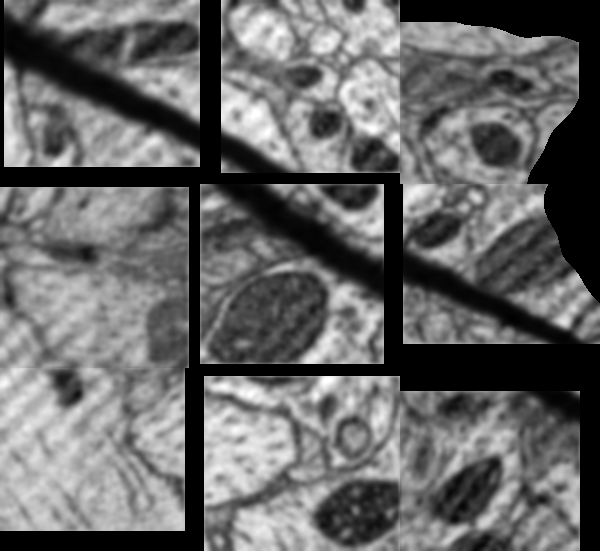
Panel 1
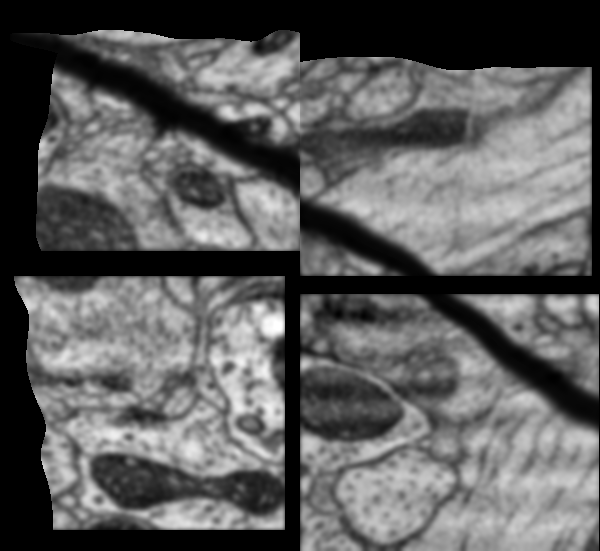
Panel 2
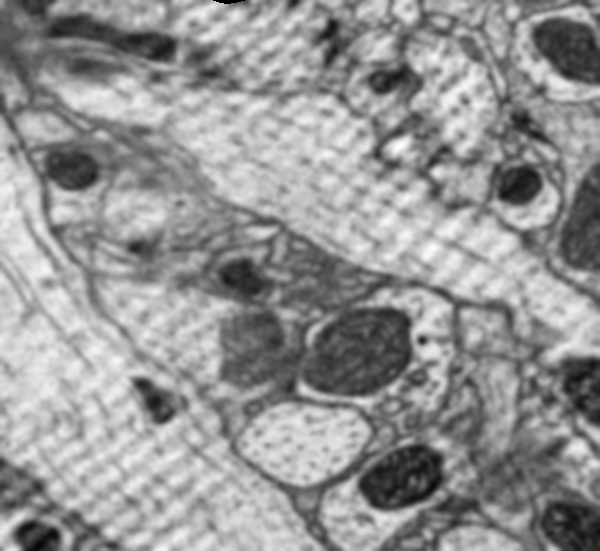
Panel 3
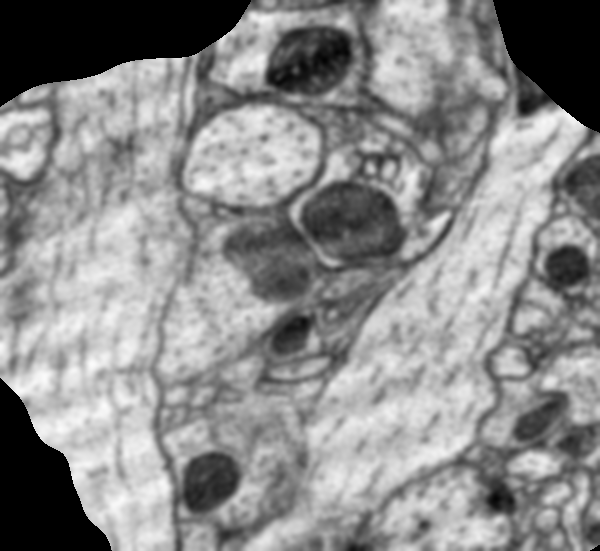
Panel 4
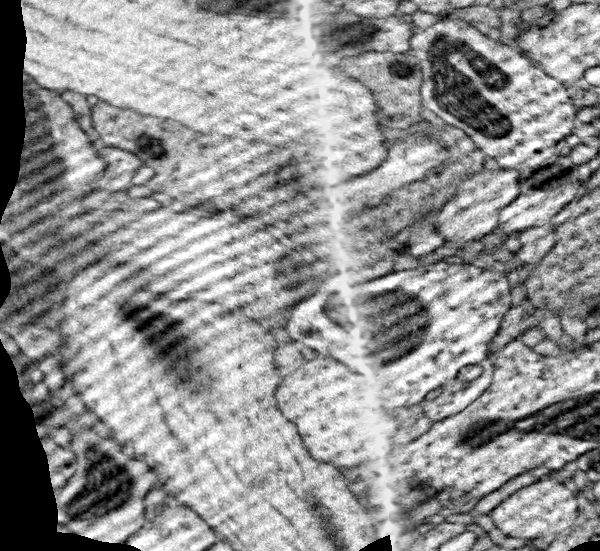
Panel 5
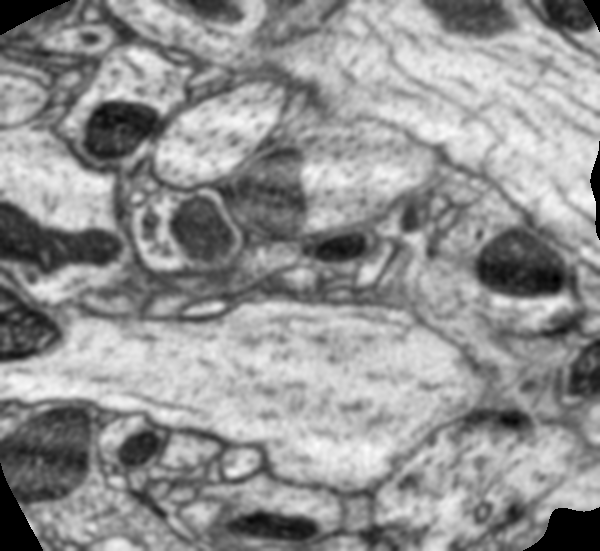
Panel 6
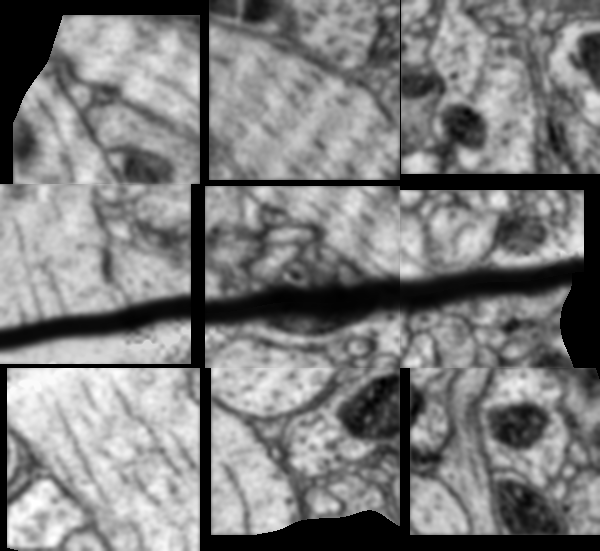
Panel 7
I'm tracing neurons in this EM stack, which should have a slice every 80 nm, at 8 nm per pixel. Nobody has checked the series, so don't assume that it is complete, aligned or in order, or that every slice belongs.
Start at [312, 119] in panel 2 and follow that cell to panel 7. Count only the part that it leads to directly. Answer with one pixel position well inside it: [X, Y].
[411, 9]

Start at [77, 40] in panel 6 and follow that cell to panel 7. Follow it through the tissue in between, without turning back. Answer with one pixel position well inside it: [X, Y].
[315, 499]

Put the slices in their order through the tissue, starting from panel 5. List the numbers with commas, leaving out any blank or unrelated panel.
5, 2, 1, 7, 3, 4, 6

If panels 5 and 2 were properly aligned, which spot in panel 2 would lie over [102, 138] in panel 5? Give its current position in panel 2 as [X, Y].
[578, 257]

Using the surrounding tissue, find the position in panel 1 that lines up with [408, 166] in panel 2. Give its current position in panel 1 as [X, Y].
[192, 78]

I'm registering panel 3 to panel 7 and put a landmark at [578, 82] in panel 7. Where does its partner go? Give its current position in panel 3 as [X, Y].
[537, 68]

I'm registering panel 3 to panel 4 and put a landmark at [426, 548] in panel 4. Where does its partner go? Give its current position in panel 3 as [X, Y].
[262, 41]

